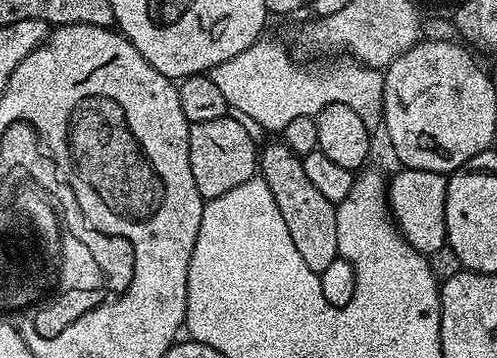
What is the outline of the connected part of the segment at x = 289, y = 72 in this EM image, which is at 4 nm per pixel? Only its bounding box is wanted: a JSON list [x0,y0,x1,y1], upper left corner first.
[210,40,384,132]

